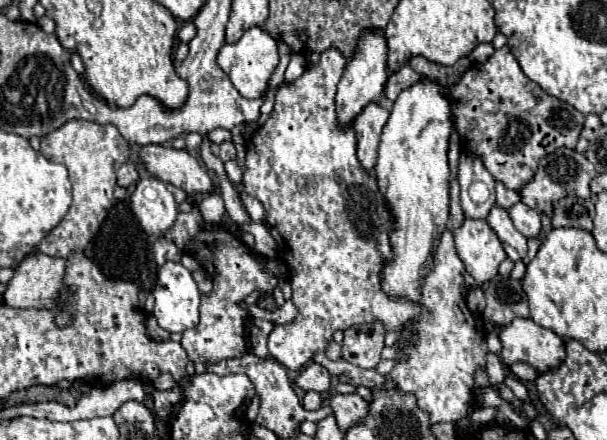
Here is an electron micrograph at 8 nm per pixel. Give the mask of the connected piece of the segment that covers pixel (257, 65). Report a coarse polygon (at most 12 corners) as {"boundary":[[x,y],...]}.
{"boundary":[[258,26],[224,44],[220,68],[244,98],[262,98],[278,66]]}

